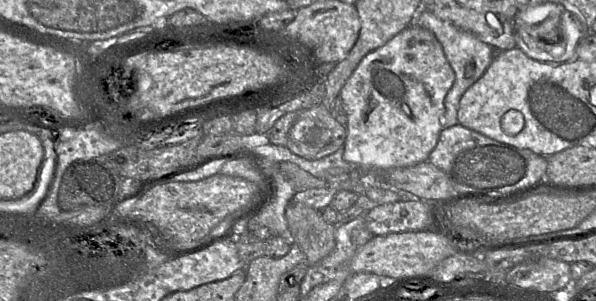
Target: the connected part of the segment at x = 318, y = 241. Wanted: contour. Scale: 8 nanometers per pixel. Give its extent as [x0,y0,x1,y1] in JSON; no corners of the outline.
[285,199,335,266]

